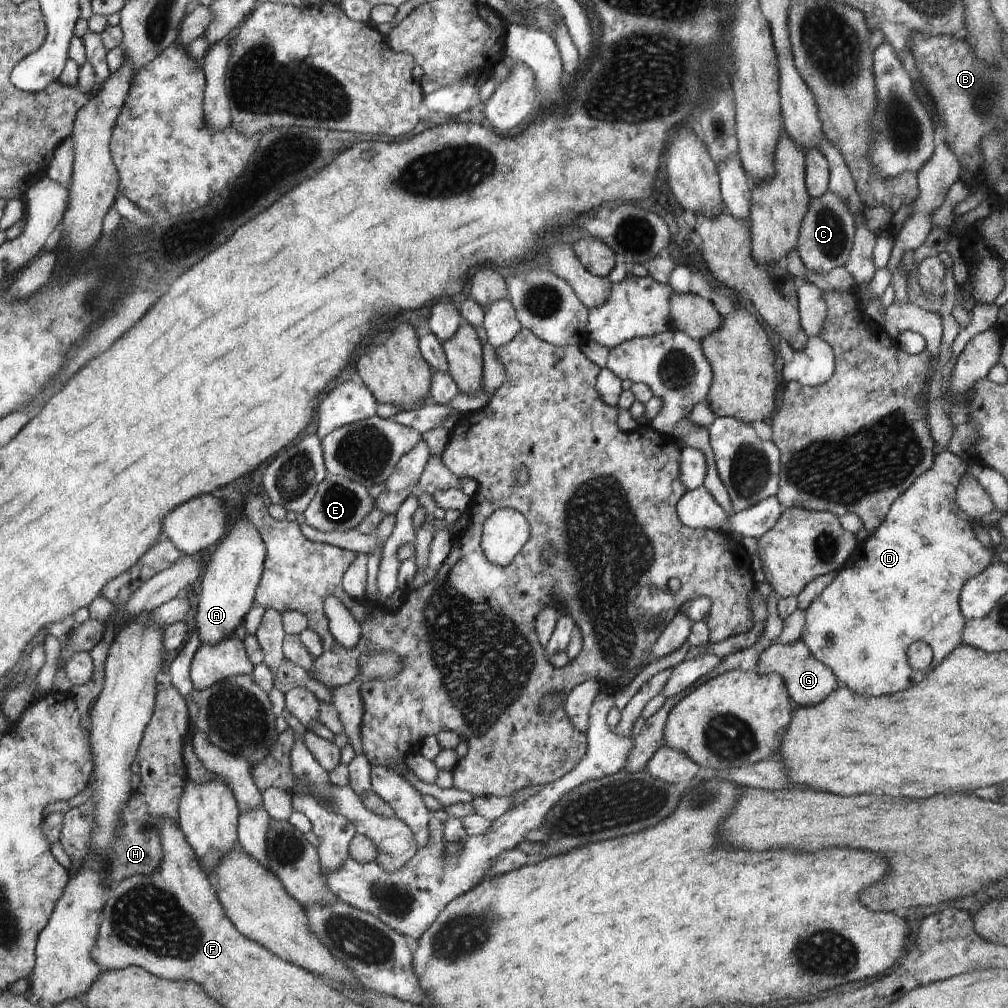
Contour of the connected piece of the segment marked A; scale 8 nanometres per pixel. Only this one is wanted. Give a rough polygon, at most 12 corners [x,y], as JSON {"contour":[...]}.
{"contour":[[243,516],[210,556],[193,628],[230,637],[255,606],[265,542]]}

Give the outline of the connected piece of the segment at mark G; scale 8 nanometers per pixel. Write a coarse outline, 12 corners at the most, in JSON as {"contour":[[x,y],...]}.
{"contour":[[802,640],[773,644],[754,670],[779,674],[791,700],[814,706],[838,688]]}

